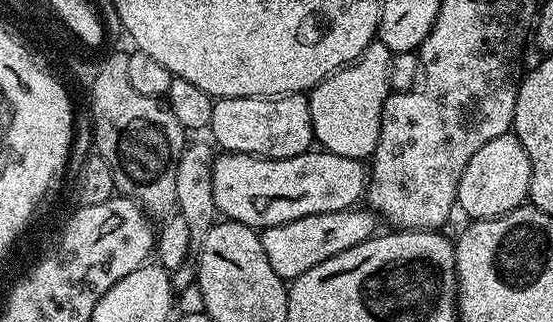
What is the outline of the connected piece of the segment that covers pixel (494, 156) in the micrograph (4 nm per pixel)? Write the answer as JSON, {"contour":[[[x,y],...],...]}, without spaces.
{"contour":[[[507,132],[502,137],[491,139],[491,143],[483,143],[483,147],[471,155],[471,163],[467,163],[459,179],[456,208],[460,212],[462,209],[469,219],[498,217],[517,209],[526,204],[532,170],[531,159],[516,135]]]}

